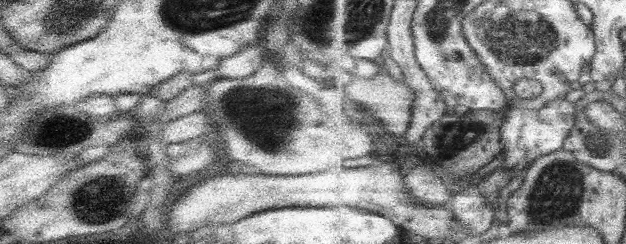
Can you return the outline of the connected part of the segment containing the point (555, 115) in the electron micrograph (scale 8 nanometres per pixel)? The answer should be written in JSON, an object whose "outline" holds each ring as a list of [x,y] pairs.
{"outline":[[[566,97],[553,100],[539,110],[511,107],[507,110],[501,130],[505,158],[499,169],[509,169],[511,175],[515,176],[521,170],[527,171],[537,159],[563,149],[565,141],[577,126],[578,116],[577,106],[567,101]]]}

